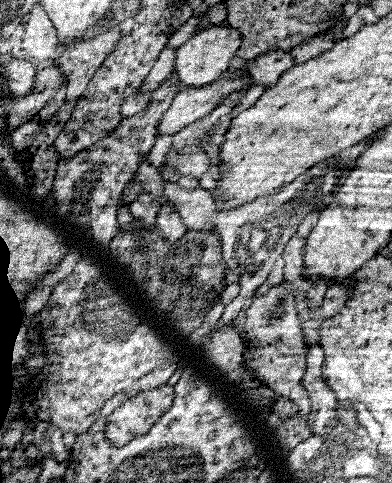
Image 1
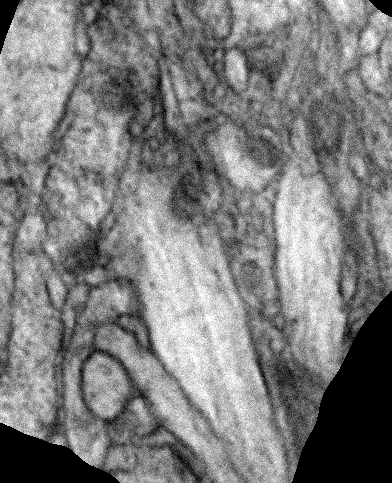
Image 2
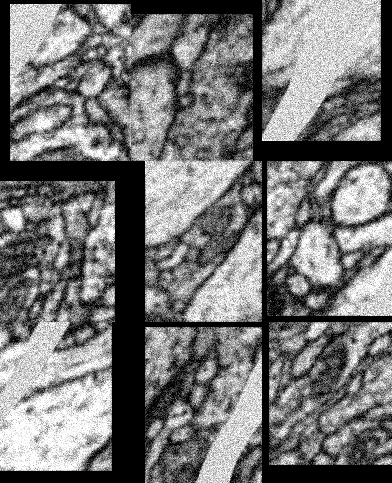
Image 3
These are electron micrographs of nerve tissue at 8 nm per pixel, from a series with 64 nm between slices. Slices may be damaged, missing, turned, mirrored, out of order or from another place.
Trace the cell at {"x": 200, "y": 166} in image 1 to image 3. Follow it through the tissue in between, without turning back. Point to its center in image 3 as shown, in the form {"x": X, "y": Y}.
{"x": 318, "y": 258}

